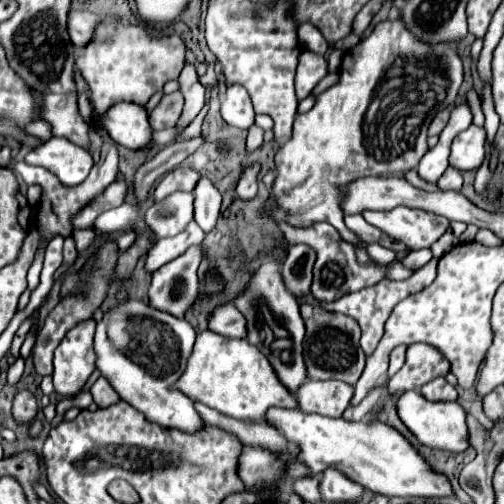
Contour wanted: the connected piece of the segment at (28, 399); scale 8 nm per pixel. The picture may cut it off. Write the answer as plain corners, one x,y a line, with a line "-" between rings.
19,390
13,398
13,418
17,424
31,424
37,416
37,400
29,390

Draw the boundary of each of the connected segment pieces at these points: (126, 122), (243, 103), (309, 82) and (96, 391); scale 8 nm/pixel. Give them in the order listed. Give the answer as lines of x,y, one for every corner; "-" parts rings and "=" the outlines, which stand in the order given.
115,104
107,114
103,114
103,128
117,144
129,150
147,146
153,136
149,112
139,104
=
233,84
231,88
227,88
225,100
221,104
221,116
229,126
235,126
241,130
247,130
255,124
255,110
243,86
=
303,50
299,56
299,66
297,66
297,76
295,76
295,86
297,86
297,100
305,100
313,86
327,74
327,62
323,56
=
105,376
97,378
97,382
91,386
91,394
93,394
93,400
99,404
99,408
107,408
119,400
119,394
111,388

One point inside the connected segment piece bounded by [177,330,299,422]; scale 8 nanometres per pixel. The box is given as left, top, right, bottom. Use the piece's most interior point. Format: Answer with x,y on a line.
232,376

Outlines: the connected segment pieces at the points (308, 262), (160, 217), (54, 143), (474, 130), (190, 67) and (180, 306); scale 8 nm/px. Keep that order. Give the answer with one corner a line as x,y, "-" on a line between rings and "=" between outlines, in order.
295,244
289,248
281,274
285,280
285,288
295,298
303,298
303,296
311,294
313,264
315,264
315,250
311,246
=
175,192
145,210
145,224
157,238
177,236
187,228
193,216
193,194
=
53,136
43,146
31,150
23,160
27,164
47,168
67,186
83,182
93,166
93,158
85,148
73,146
67,138
59,136
=
471,124
465,132
461,132
453,144
451,144
451,164
459,170
477,170
487,156
485,150
487,132
485,128
479,128
=
185,64
181,76
179,76
179,84
181,84
181,92
185,96
185,110
183,116
179,120
179,126
187,126
189,122
195,120
195,116
201,112
203,108
203,84
199,82
199,74
195,64
=
191,246
179,258
155,270
149,286
149,304
161,312
183,318
199,292
199,264
201,246

